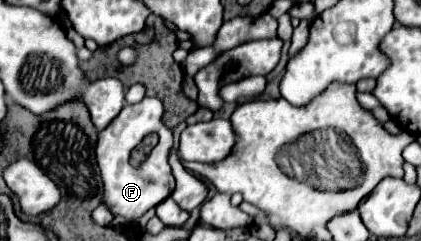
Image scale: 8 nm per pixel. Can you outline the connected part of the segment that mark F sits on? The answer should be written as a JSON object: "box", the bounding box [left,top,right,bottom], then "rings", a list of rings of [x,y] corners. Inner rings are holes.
{"box":[95,98,175,220],"rings":[[[143,98],[137,104],[125,104],[119,116],[99,132],[95,156],[99,164],[99,172],[103,176],[103,200],[101,204],[107,206],[109,212],[115,216],[125,216],[129,220],[137,220],[147,210],[161,204],[165,198],[171,196],[175,188],[175,178],[171,172],[171,166],[167,162],[169,150],[173,148],[173,134],[171,130],[161,122],[163,116],[163,104],[157,98]],[[155,132],[159,136],[159,144],[153,148],[151,156],[143,162],[141,168],[133,168],[129,164],[131,150],[147,136]]]}

